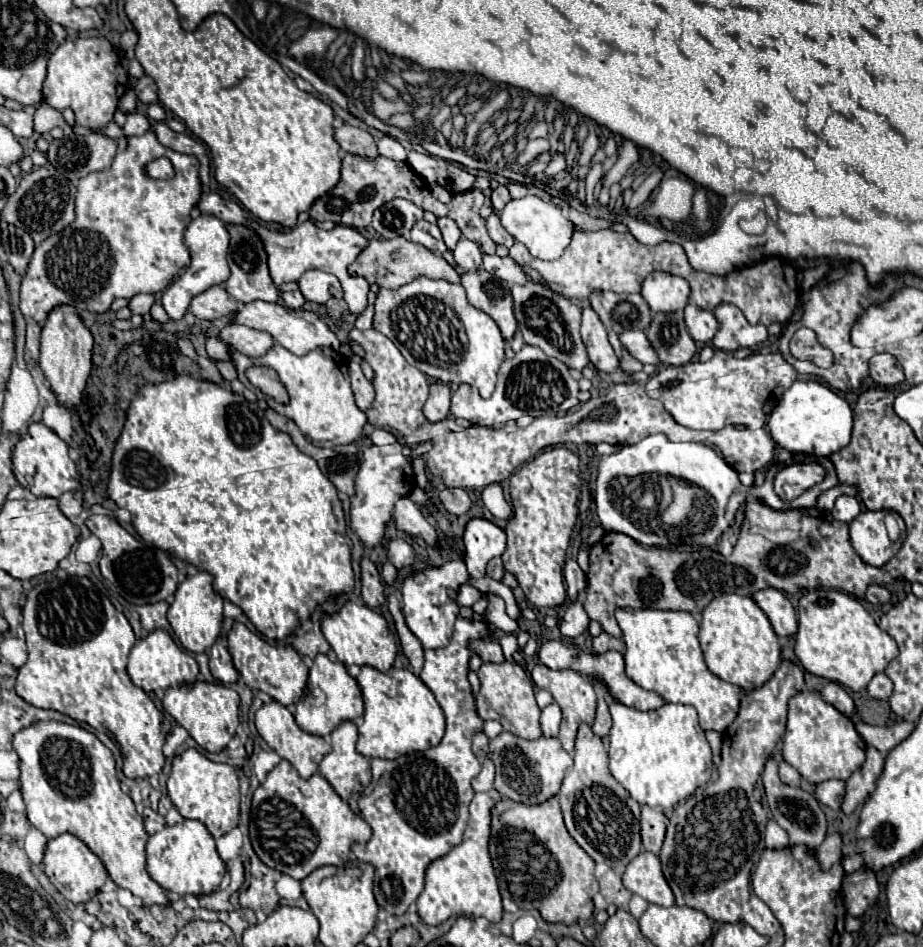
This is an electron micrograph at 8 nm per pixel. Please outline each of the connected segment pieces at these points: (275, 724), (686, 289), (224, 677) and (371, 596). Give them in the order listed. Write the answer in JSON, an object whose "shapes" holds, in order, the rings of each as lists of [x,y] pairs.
{"shapes":[[[[270,702],[264,704],[258,712],[256,712],[256,728],[258,734],[266,740],[266,744],[284,760],[288,760],[302,778],[310,778],[312,774],[318,772],[318,766],[322,762],[322,758],[330,752],[330,744],[322,738],[322,736],[312,736],[304,730],[298,728],[298,724],[294,722],[294,716],[288,712],[286,706],[278,704],[278,702]]],[[[652,272],[646,282],[642,284],[642,296],[650,304],[652,312],[676,312],[684,310],[690,298],[690,284],[680,278],[672,276],[670,272]]],[[[216,642],[208,650],[208,656],[210,656],[210,672],[212,672],[214,678],[218,678],[222,684],[232,684],[232,682],[238,680],[238,672],[232,664],[230,652],[222,644]]],[[[368,554],[362,558],[362,600],[370,608],[378,608],[384,604],[384,582],[378,568],[372,564]]]]}

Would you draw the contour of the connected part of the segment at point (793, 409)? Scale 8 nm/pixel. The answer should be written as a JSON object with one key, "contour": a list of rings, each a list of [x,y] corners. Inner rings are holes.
{"contour":[[[796,380],[768,418],[768,430],[776,444],[790,452],[830,456],[850,442],[852,408],[844,398],[818,380]]]}

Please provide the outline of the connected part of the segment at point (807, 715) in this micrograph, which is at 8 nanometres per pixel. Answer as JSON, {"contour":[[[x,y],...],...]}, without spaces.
{"contour":[[[798,692],[788,702],[788,724],[782,746],[784,760],[794,766],[804,780],[818,784],[830,778],[846,782],[866,760],[866,750],[852,720],[826,704],[818,692]]]}

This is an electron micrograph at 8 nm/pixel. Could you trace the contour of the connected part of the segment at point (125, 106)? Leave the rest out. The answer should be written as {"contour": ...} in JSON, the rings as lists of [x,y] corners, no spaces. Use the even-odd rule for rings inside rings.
{"contour":[[[128,90],[120,99],[118,108],[125,114],[132,113],[137,107],[137,97],[133,90]]]}

